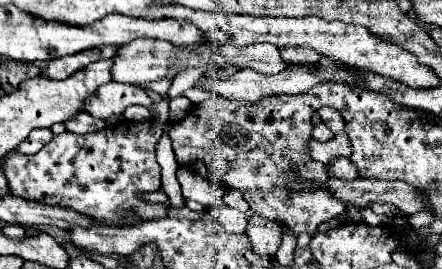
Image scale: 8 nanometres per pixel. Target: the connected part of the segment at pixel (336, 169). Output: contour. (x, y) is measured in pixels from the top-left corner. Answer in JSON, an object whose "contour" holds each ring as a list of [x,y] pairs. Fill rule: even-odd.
{"contour":[[[337,157],[337,159],[331,159],[327,165],[325,165],[327,173],[331,177],[337,177],[337,179],[355,179],[359,175],[357,171],[357,165],[351,161],[351,159],[345,159],[345,157]]]}

